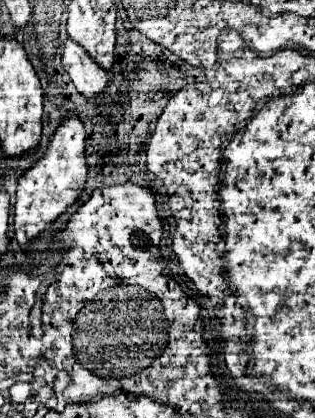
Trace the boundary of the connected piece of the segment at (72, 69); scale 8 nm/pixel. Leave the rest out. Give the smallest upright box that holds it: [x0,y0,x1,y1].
[61,40,109,100]

